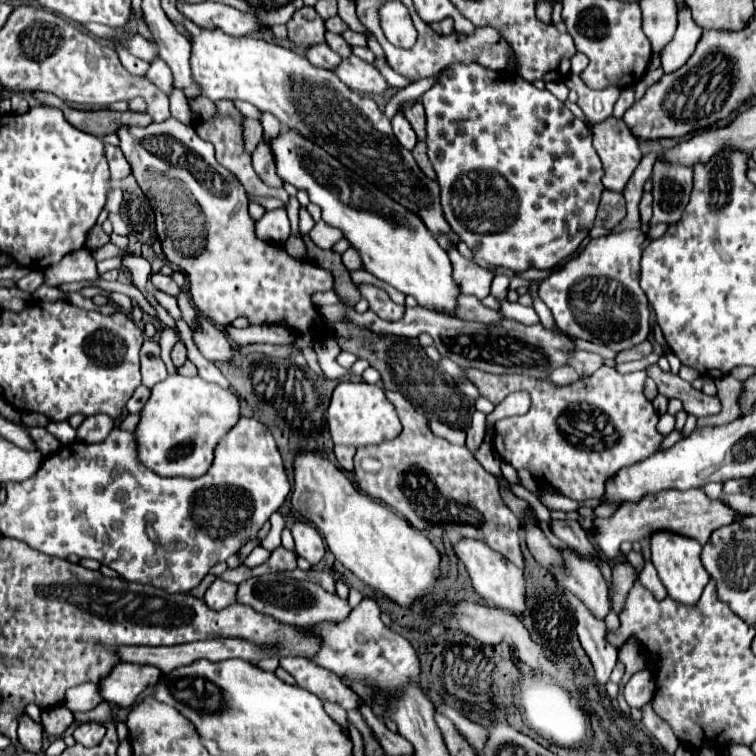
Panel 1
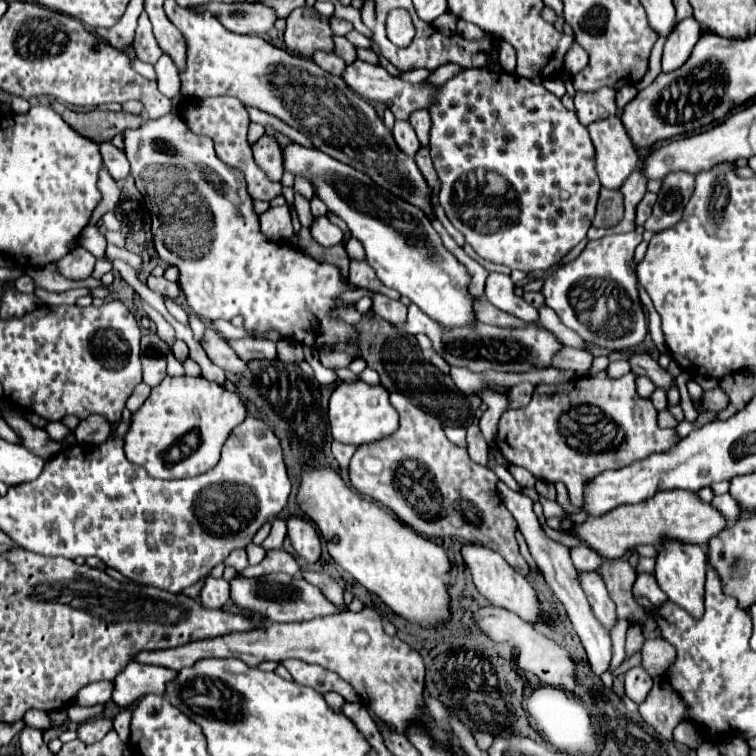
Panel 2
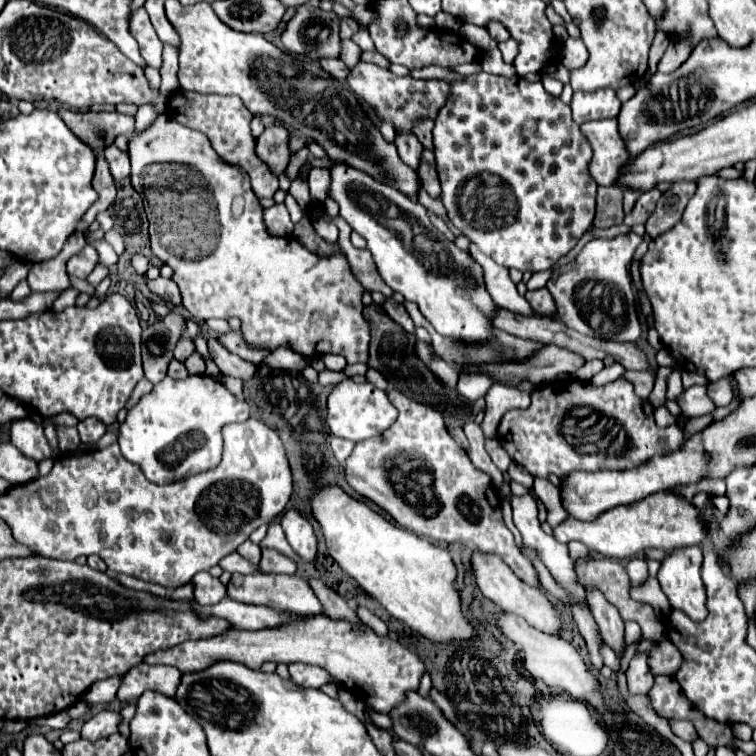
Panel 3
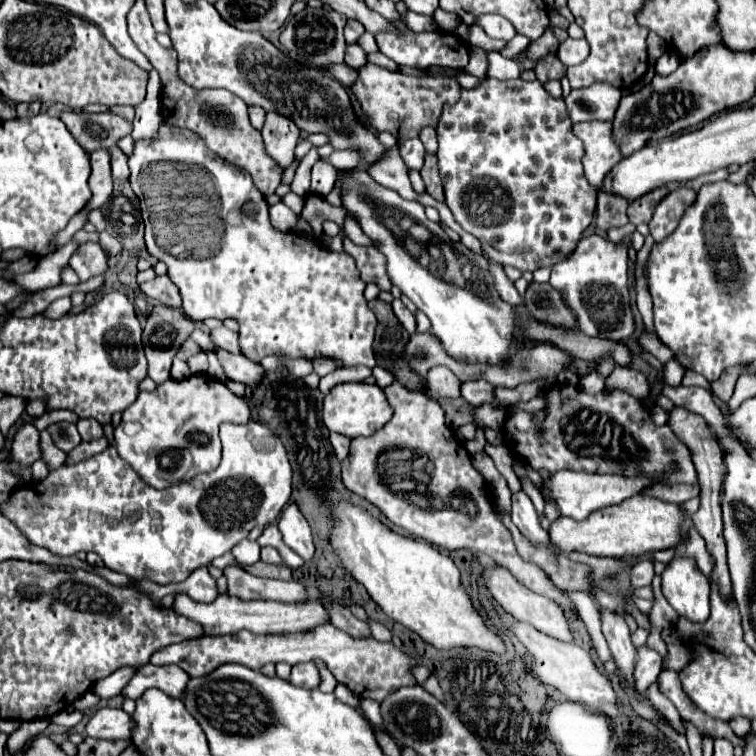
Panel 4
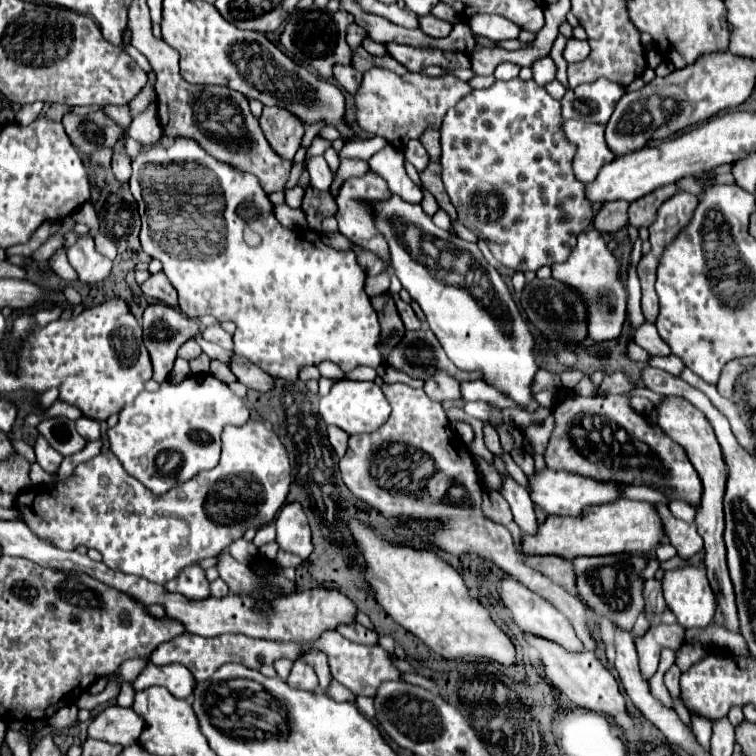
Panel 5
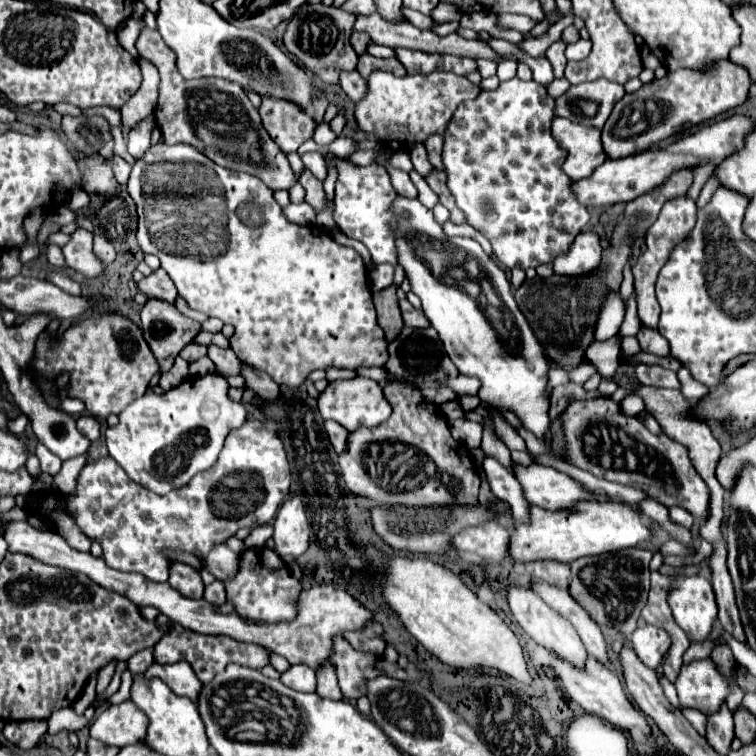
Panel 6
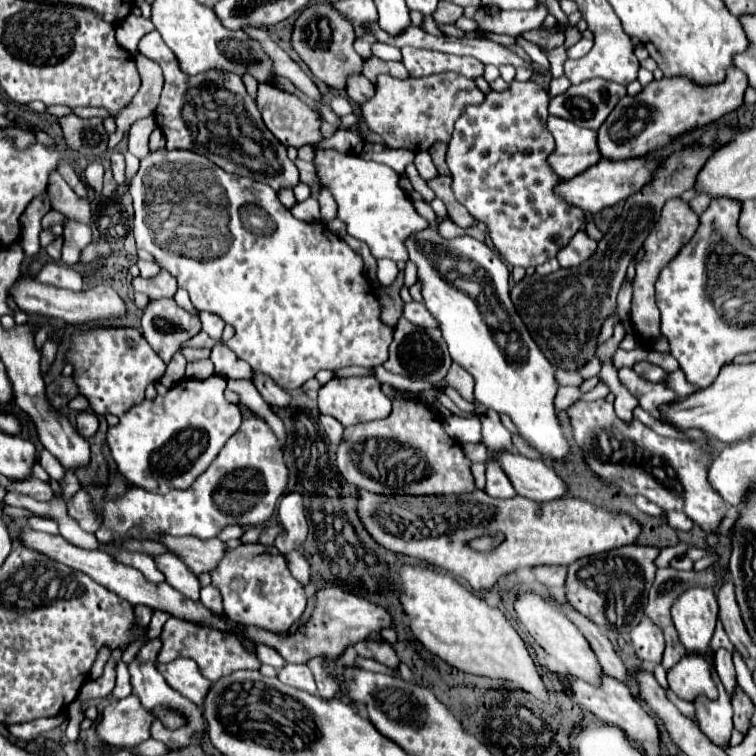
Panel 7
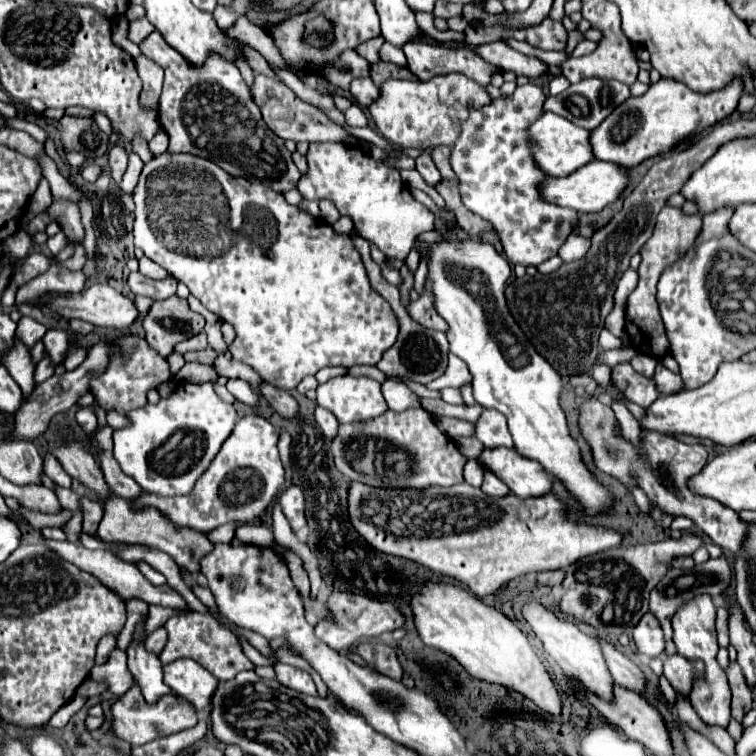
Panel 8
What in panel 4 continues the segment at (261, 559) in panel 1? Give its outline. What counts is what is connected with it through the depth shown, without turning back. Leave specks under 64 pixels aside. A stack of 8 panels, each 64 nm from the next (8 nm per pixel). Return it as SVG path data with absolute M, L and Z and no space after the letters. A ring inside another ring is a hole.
M250 540L238 542L238 546L234 546L232 554L234 554L234 558L236 558L238 564L250 566L250 564L254 564L254 562L260 560L260 546L256 542L250 542Z

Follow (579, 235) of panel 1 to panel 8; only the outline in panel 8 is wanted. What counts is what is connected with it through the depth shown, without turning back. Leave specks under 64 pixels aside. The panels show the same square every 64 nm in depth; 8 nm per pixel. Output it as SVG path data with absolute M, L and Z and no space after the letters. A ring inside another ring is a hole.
M526 84L518 86L512 96L492 100L488 106L472 110L470 118L462 122L462 132L450 158L460 182L464 206L492 222L504 246L504 256L512 264L522 266L538 266L554 256L578 222L574 210L542 202L536 194L536 186L544 174L536 168L526 146L526 128L542 114L544 100L540 86Z

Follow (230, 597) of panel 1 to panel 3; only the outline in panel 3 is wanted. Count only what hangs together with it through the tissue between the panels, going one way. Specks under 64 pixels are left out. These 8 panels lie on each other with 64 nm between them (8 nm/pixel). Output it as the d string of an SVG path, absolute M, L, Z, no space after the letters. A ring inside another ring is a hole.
M208 572L196 574L190 580L192 588L194 588L194 600L202 606L210 606L220 602L226 596L226 588L218 578L212 578Z

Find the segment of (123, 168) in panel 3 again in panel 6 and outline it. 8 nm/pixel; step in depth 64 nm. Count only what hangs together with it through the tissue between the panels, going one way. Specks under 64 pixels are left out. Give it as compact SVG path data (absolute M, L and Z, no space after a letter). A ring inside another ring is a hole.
M114 156L112 158L112 170L114 170L114 176L116 176L116 180L120 182L120 184L126 184L128 182L128 176L130 176L130 164L124 160L124 158L120 158L120 156Z

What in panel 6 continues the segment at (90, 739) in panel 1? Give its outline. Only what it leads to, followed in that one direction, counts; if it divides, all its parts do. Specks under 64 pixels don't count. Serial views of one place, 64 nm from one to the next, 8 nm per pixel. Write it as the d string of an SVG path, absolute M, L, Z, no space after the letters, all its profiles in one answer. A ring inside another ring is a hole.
M126 700L122 704L108 706L90 726L90 736L110 744L110 746L128 746L142 744L146 740L146 714L134 706L134 702Z

